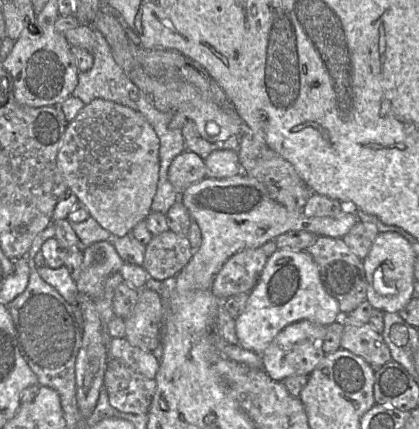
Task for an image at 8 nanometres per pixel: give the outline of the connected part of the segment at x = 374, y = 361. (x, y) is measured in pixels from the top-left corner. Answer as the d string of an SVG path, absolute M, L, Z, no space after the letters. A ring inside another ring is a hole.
M342 315L343 334L341 348L362 357L376 372L392 360L390 349L382 335L370 323L363 323Z

